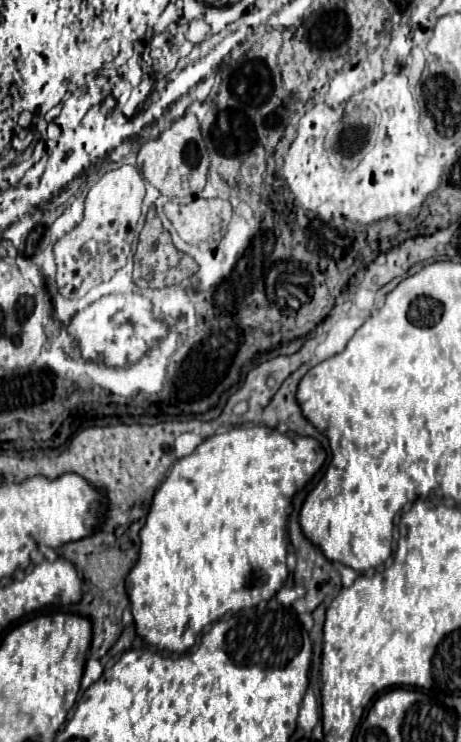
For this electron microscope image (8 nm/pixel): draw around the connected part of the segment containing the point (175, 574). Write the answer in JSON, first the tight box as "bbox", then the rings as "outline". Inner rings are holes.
{"bbox":[127,424,327,652],"outline":[[[265,424],[233,428],[201,442],[197,450],[173,464],[159,486],[147,524],[141,530],[139,560],[127,576],[127,590],[137,634],[161,650],[187,652],[205,626],[225,612],[239,612],[273,598],[287,580],[287,522],[293,496],[319,472],[327,454],[319,440],[293,432],[281,434]]]}

